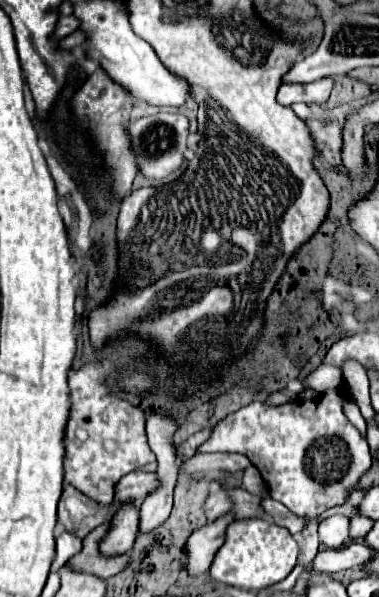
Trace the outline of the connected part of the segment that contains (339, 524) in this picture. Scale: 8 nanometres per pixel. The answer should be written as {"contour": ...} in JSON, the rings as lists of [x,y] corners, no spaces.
{"contour":[[[342,514],[328,516],[320,522],[320,542],[328,548],[338,548],[346,546],[350,542],[348,538],[348,524],[350,520]]]}

